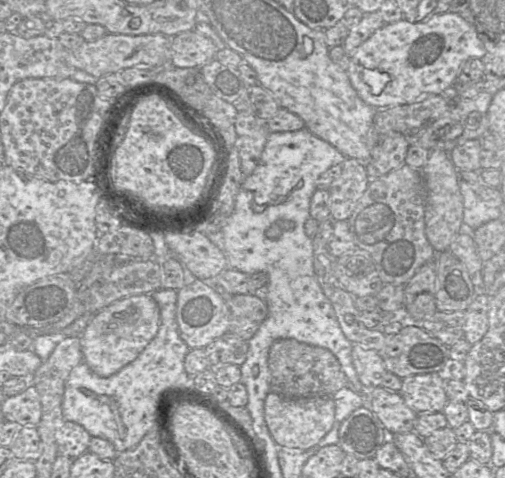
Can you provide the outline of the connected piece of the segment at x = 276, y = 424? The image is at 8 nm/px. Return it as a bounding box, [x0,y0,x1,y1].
[264,391,335,449]

